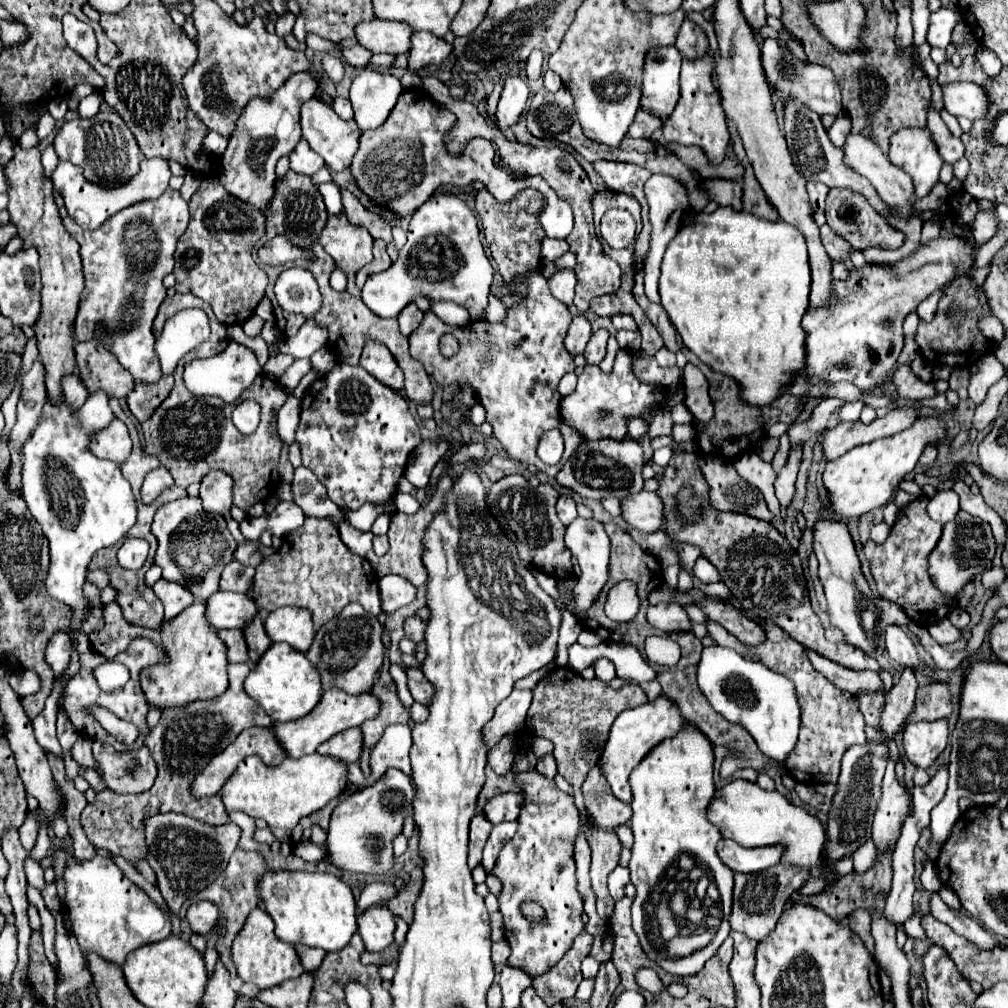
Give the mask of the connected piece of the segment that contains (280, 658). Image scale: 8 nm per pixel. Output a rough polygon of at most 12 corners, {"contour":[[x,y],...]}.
{"contour":[[275,642],[243,688],[273,722],[303,718],[323,694],[303,652]]}

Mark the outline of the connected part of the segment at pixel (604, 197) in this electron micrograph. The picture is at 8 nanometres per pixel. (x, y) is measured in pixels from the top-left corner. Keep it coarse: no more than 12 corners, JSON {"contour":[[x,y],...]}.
{"contour":[[613,190],[595,192],[593,212],[595,226],[605,214],[607,200],[613,198]]}

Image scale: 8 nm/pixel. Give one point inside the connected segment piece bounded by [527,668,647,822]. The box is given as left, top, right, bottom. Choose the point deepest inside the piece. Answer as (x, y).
(575, 714)

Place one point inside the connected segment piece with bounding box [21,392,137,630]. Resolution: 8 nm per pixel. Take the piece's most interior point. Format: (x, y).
(83, 503)

